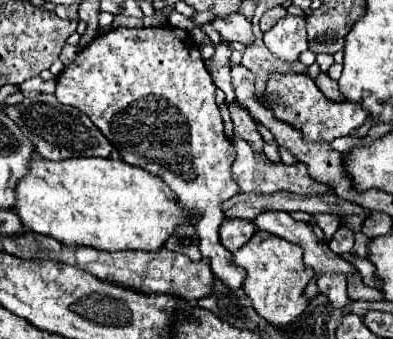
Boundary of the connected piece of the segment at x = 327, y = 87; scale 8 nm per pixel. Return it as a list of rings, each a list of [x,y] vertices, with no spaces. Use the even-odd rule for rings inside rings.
[[[320,73],[316,79],[318,89],[332,101],[344,101],[344,95],[338,91],[338,83],[334,79],[330,79],[326,73]]]

